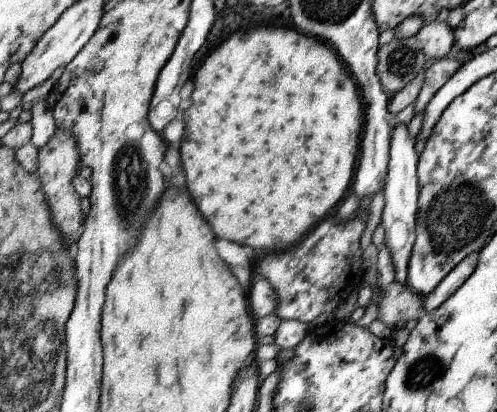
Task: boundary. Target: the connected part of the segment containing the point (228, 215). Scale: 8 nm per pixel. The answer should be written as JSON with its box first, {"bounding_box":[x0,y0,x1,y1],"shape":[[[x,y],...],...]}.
{"bounding_box":[181,28,363,250],"shape":[[[253,28],[247,32],[235,32],[225,42],[223,48],[215,48],[195,72],[195,90],[191,94],[191,106],[185,112],[185,138],[181,142],[181,162],[187,176],[187,188],[191,188],[191,196],[195,196],[195,204],[199,204],[199,212],[211,220],[211,228],[215,228],[215,236],[237,240],[243,246],[251,246],[255,250],[285,250],[293,246],[295,240],[301,240],[319,220],[323,220],[339,202],[347,186],[353,180],[355,160],[359,156],[359,142],[362,142],[363,108],[359,88],[353,78],[347,74],[339,56],[321,44],[317,38],[299,34],[289,28]]]}

